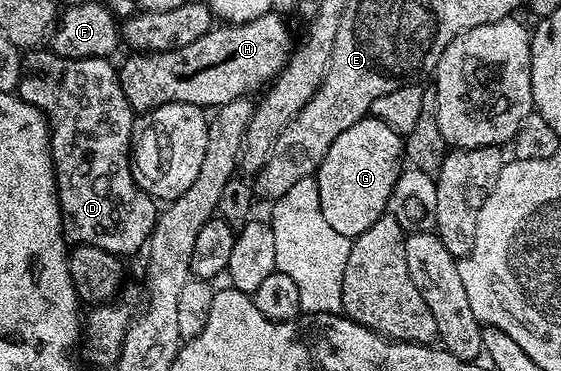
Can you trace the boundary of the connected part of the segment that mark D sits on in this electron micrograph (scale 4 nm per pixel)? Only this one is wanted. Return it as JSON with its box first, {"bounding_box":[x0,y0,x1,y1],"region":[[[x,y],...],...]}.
{"bounding_box":[17,47,160,259],"region":[[[35,47],[22,57],[22,73],[18,76],[17,96],[26,101],[29,105],[35,105],[46,117],[46,123],[50,126],[50,158],[54,160],[54,182],[58,188],[58,206],[62,216],[62,232],[70,243],[79,245],[91,245],[100,247],[100,251],[113,253],[119,259],[127,259],[134,252],[147,248],[150,232],[158,222],[160,205],[155,198],[148,196],[144,190],[136,183],[134,170],[132,168],[132,134],[134,132],[134,122],[136,114],[128,103],[122,87],[122,79],[117,68],[110,66],[111,62],[104,57],[89,57],[88,59],[68,59],[55,53],[51,53],[49,48]]]}

